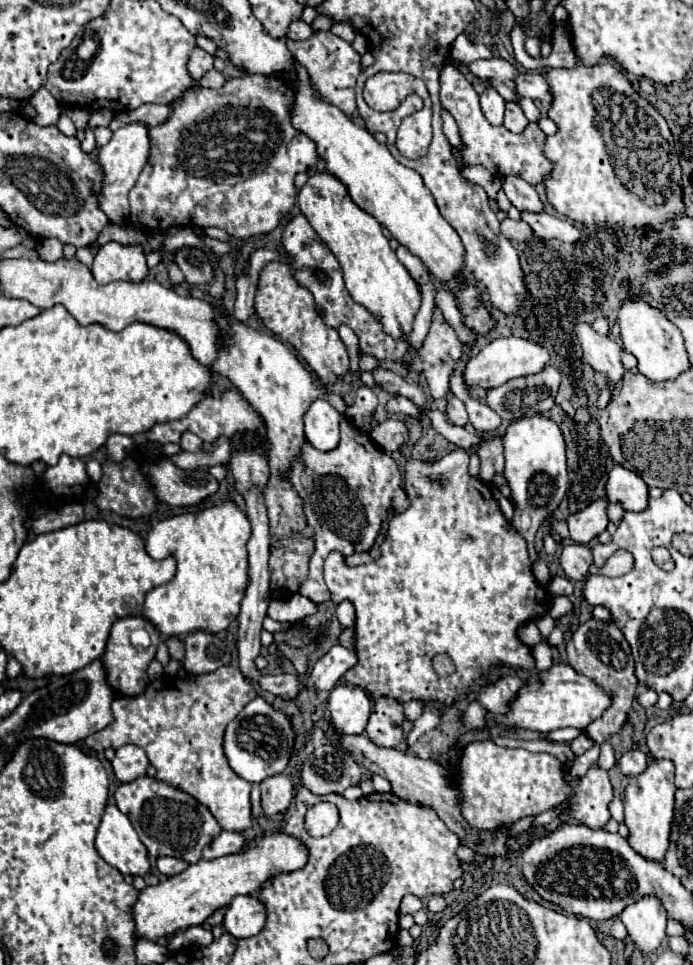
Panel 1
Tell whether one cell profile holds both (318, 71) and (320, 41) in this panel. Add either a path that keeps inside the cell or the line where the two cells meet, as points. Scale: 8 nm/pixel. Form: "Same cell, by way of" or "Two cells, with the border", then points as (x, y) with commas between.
Same cell, by way of (320, 56)

